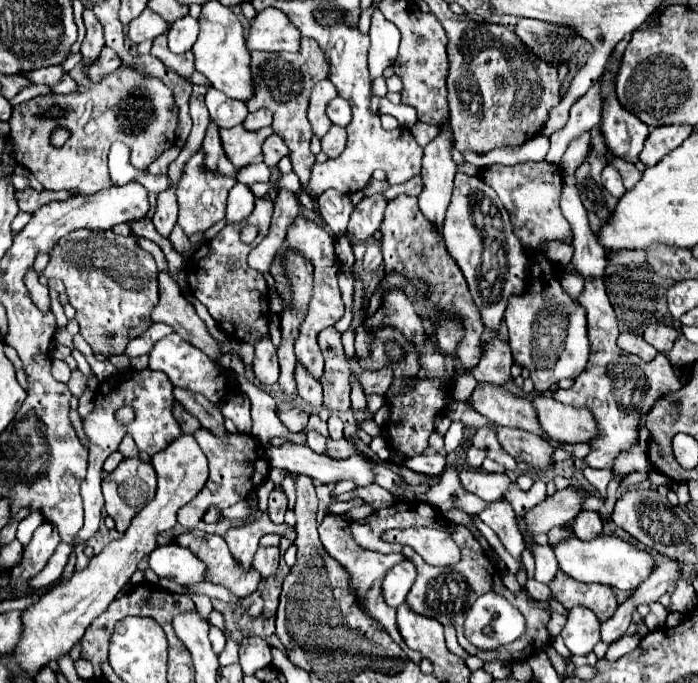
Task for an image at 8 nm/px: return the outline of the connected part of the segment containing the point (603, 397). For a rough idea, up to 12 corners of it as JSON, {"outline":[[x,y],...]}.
{"outline":[[586,280],[592,354],[554,400],[588,408],[600,436],[586,462],[612,468],[662,392],[670,360],[622,352],[604,280]]}

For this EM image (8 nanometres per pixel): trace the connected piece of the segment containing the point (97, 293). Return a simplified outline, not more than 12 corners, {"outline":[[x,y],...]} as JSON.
{"outline":[[74,230],[60,278],[94,352],[150,326],[158,268],[134,236]]}

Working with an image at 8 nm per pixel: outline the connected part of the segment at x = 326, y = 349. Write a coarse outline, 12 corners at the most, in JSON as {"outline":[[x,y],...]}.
{"outline":[[336,328],[322,330],[324,406],[346,412],[348,376],[374,392],[374,372],[348,362]]}

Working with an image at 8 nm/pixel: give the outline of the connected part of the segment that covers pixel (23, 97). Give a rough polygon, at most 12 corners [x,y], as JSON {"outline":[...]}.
{"outline":[[24,86],[10,104],[32,100],[38,94],[50,94],[48,86]]}

